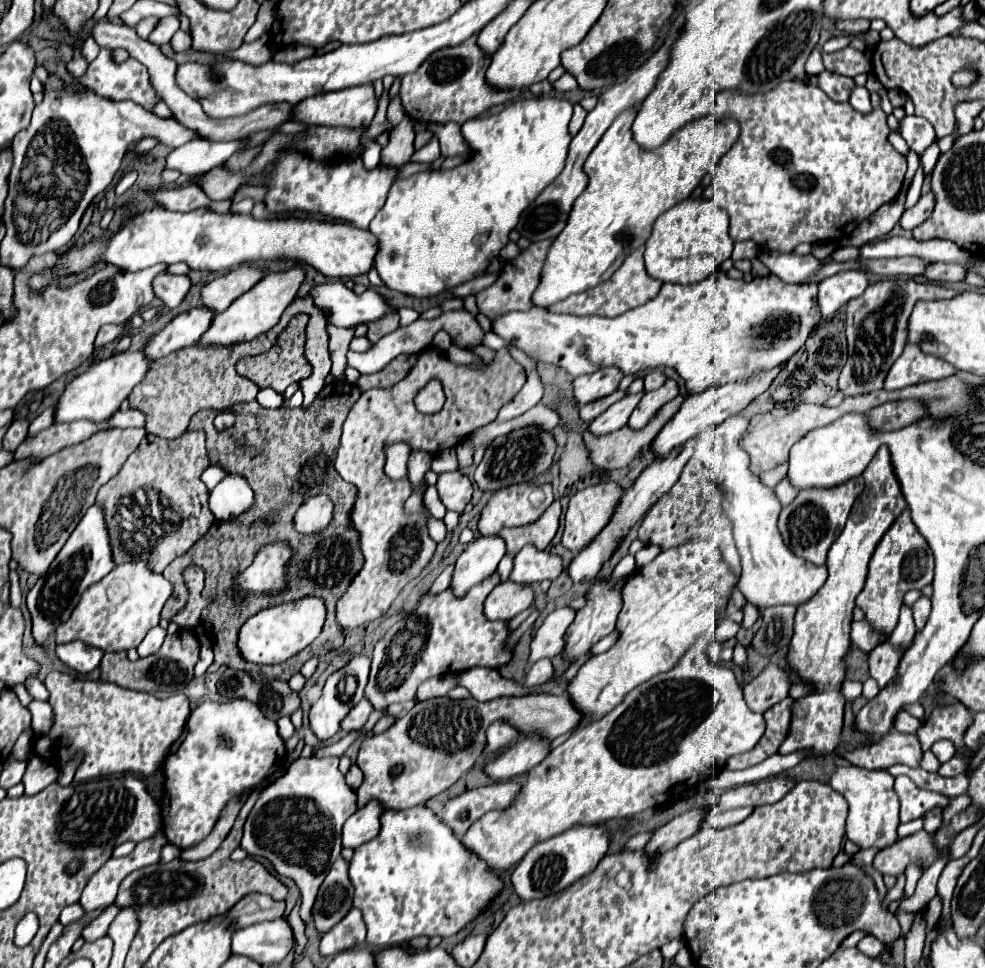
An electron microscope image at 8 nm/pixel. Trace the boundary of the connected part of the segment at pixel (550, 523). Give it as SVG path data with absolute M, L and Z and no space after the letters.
M556 499L536 523L526 527L516 527L516 529L504 529L498 533L498 537L504 539L506 553L512 557L524 545L534 545L542 551L546 549L546 545L554 539L558 531L558 517L560 517L560 501Z

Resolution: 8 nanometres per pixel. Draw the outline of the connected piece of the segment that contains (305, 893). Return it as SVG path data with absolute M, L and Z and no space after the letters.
M338 757L296 759L290 769L270 783L252 807L240 847L248 855L268 859L278 875L290 877L302 897L302 921L310 921L318 887L342 851L340 833L344 821L356 813L356 793L338 771Z

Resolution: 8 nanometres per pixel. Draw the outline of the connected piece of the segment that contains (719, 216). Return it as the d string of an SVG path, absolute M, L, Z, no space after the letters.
M684 199L656 219L644 251L646 271L650 277L668 283L698 283L732 255L732 245L734 241L728 235L728 213L724 209L708 199Z

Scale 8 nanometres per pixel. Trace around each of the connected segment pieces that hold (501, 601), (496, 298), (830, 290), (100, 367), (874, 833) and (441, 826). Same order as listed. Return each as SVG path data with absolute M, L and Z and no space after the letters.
M512 581L500 583L494 587L494 591L488 595L484 613L490 621L502 619L510 621L524 609L528 609L534 601L534 589L530 585L516 585Z
M548 239L548 241L538 241L538 243L532 243L528 249L524 249L516 259L508 261L502 269L502 275L498 277L498 281L480 291L476 295L476 305L480 309L480 313L484 313L490 321L494 321L496 317L500 315L506 315L508 311L528 311L534 307L532 303L532 293L536 291L538 283L540 283L540 271L542 271L542 265L546 261L546 253L550 249L554 239Z
M846 271L846 273L838 273L838 275L824 279L818 285L820 287L818 305L820 305L822 317L834 315L850 299L860 297L868 285L870 281L864 271Z
M144 347L136 351L128 349L122 353L114 353L112 357L98 361L86 373L78 375L74 381L68 383L64 395L56 405L56 423L78 421L78 419L106 421L110 415L118 411L120 403L130 395L132 387L144 379L144 375L148 373L148 367L150 367L150 359L146 357Z
M840 767L830 777L830 787L838 791L848 803L846 837L862 849L878 847L884 849L896 841L896 827L900 823L898 809L900 801L894 791L894 777L888 771L868 771L860 767Z
M418 805L418 807L412 807L412 809L404 809L404 811L384 811L382 817L380 817L380 823L382 823L382 831L376 839L364 843L364 847L358 847L354 851L354 857L350 861L350 881L354 885L354 907L362 911L362 919L366 923L366 931L368 931L368 943L374 945L374 947L396 947L396 945L404 945L406 941L410 941L412 937L442 937L442 939L448 939L452 935L456 935L458 931L462 931L464 927L468 927L480 913L484 913L492 901L500 895L500 891L504 889L504 881L494 875L484 861L476 859L476 855L472 855L472 851L466 851L464 843L452 833L452 829L446 825L446 823L440 823L440 819L424 805Z

